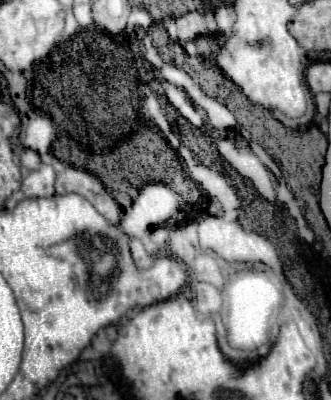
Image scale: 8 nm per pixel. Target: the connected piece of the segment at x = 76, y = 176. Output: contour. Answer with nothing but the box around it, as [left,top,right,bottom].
[56,167,120,223]

